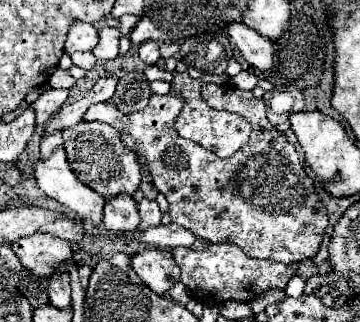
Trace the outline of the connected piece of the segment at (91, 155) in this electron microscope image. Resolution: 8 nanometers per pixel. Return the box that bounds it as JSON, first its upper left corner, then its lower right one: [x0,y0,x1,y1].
[63,122,141,198]

